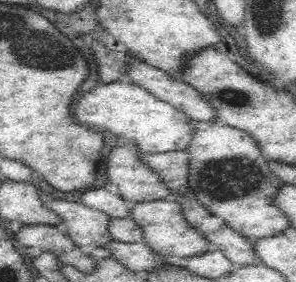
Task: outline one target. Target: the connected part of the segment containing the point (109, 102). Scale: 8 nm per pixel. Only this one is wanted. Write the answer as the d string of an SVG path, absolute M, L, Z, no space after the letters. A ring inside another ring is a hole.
M129 79L99 83L73 110L81 122L99 126L101 130L110 131L127 141L137 142L145 153L187 150L198 132L195 120L189 113L160 100L147 88Z

